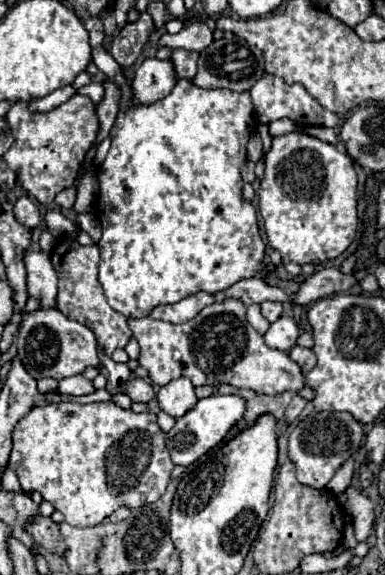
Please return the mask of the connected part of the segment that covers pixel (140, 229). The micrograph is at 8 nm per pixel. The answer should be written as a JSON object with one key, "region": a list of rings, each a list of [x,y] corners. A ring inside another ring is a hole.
{"region":[[[90,16],[88,20],[84,20],[86,30],[90,32],[90,44],[92,44],[92,60],[94,64],[120,88],[122,98],[120,98],[120,116],[116,118],[116,124],[112,126],[112,146],[108,150],[106,160],[100,164],[98,168],[98,202],[94,204],[94,214],[98,210],[98,222],[102,226],[102,238],[98,242],[100,248],[100,272],[98,272],[98,280],[106,292],[108,304],[122,312],[126,318],[140,318],[140,316],[148,316],[156,306],[160,304],[176,304],[188,296],[194,296],[196,292],[208,292],[208,294],[216,294],[222,290],[228,290],[232,284],[236,284],[242,278],[252,278],[252,276],[268,276],[268,268],[262,262],[264,256],[264,242],[260,238],[260,228],[258,228],[258,218],[256,218],[256,210],[250,202],[244,202],[240,196],[242,190],[242,178],[240,178],[240,166],[246,162],[246,144],[250,140],[250,136],[256,130],[256,120],[252,114],[252,102],[250,102],[250,94],[248,92],[232,92],[232,90],[204,90],[198,88],[196,84],[192,84],[190,80],[178,80],[174,90],[154,102],[154,104],[134,104],[132,102],[132,84],[128,82],[128,78],[124,76],[122,68],[116,64],[116,60],[112,58],[112,54],[104,48],[104,26],[102,20],[96,16]]]}

